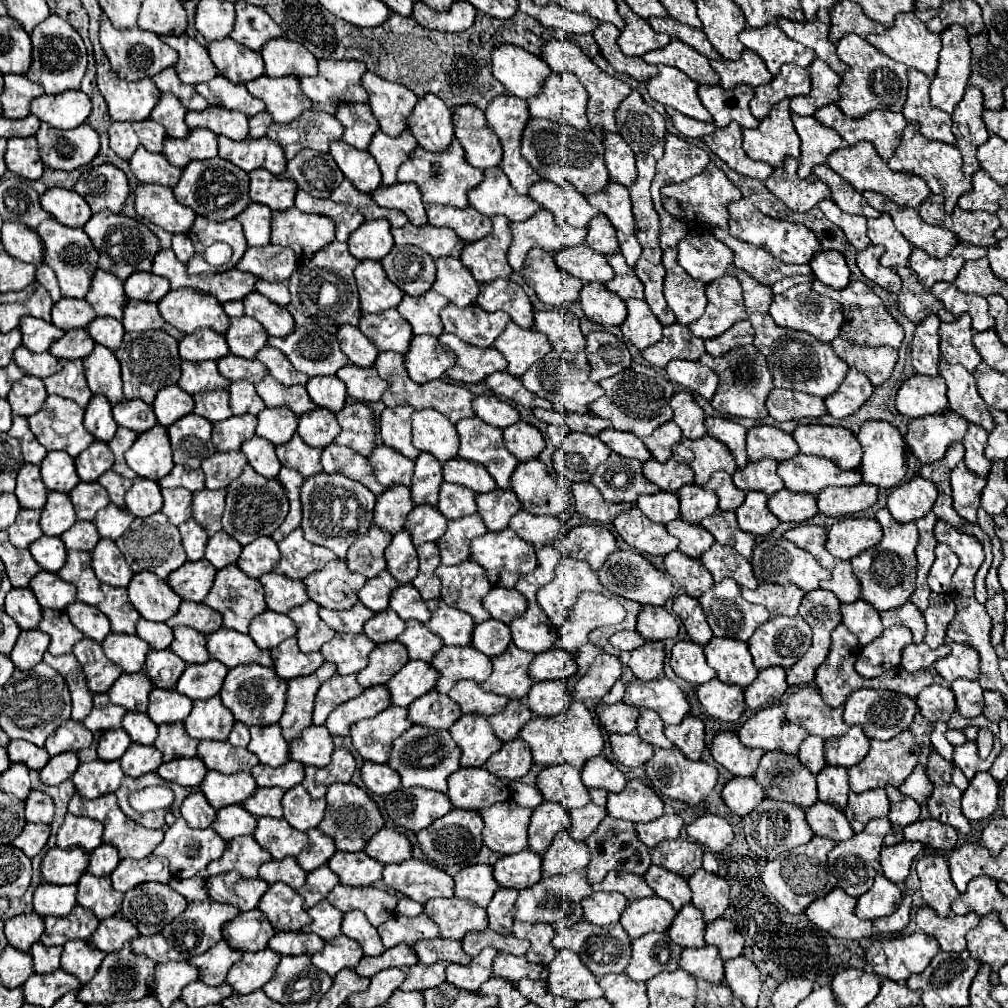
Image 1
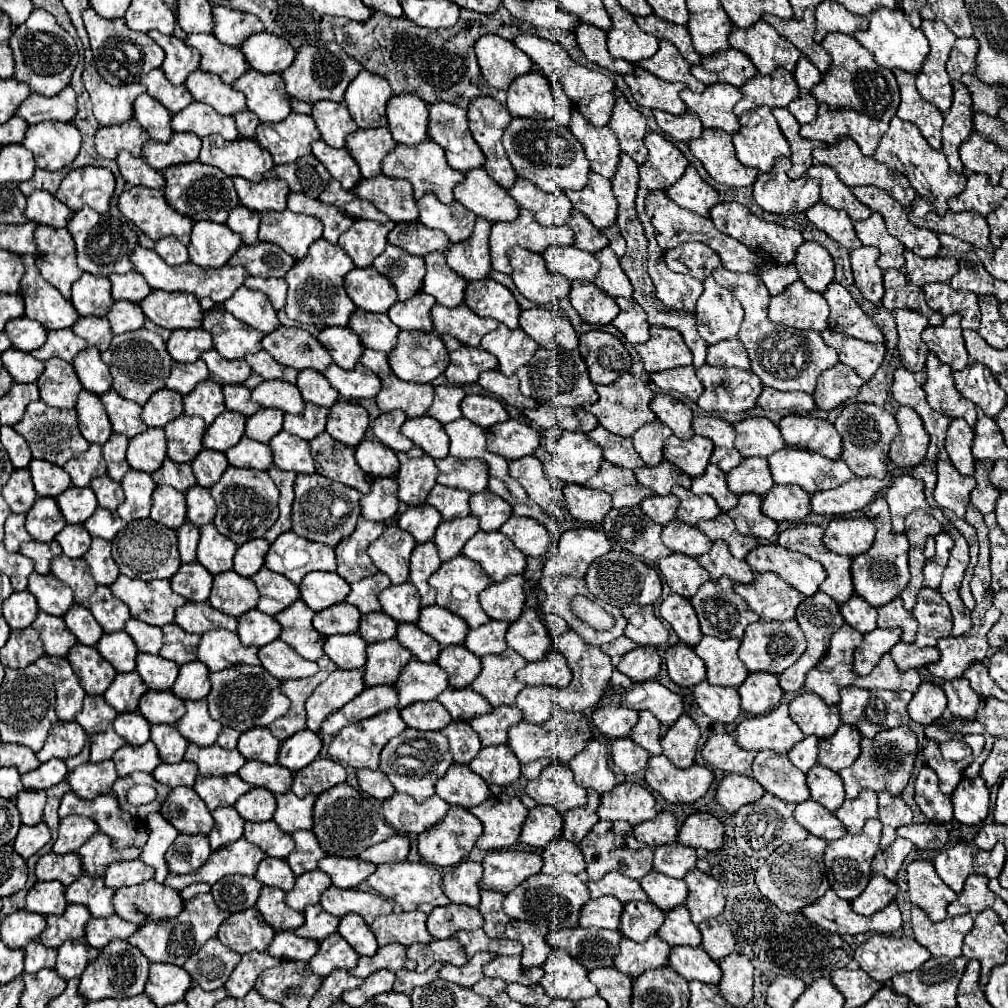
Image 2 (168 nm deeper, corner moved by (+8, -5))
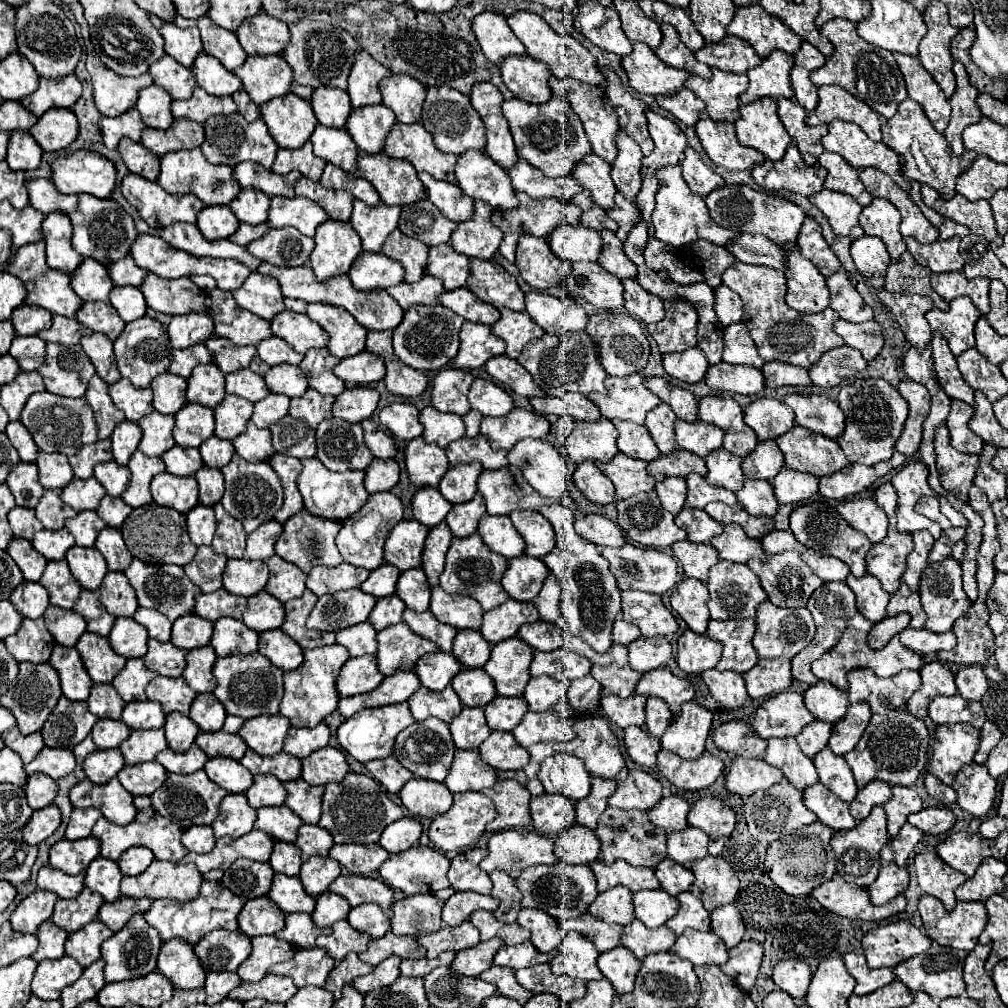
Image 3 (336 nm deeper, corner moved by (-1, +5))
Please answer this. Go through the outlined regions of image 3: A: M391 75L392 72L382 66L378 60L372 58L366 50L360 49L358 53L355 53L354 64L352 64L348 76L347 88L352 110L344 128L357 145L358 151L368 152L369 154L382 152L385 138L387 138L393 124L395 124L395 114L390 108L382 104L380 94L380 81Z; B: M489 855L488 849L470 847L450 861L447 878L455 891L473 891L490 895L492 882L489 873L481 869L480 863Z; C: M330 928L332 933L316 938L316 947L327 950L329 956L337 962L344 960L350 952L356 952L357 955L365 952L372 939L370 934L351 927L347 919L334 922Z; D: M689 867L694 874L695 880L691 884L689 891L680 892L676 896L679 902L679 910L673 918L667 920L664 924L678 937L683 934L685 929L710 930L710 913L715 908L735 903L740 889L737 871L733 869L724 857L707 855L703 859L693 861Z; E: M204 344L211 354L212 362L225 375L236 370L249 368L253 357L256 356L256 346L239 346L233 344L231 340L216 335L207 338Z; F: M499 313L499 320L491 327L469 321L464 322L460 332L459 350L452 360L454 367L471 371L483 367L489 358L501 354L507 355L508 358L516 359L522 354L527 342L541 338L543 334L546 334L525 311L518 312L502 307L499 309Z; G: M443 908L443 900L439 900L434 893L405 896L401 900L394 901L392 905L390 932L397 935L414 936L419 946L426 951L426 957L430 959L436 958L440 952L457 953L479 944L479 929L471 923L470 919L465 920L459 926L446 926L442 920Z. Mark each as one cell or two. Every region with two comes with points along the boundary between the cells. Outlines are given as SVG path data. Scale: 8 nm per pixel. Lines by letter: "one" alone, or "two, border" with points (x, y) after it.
A: two, border (381, 103), (366, 105), (352, 108)
B: one
C: one
D: two, border (687, 891), (690, 891), (709, 913)
E: one
F: two, border (491, 327), (491, 331), (504, 342), (505, 353)
G: two, border (444, 925), (434, 932), (422, 933), (416, 938)

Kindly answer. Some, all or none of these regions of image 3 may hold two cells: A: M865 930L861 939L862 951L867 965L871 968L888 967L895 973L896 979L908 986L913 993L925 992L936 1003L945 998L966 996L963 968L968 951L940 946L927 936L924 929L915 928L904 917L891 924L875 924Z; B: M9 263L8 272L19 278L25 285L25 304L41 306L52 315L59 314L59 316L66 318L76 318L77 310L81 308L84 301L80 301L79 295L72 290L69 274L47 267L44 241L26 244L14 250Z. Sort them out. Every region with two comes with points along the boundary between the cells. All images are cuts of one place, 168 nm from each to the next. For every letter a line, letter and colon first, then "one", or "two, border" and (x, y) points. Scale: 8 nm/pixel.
A: two, border (932, 941), (925, 951), (901, 961), (892, 969)
B: one

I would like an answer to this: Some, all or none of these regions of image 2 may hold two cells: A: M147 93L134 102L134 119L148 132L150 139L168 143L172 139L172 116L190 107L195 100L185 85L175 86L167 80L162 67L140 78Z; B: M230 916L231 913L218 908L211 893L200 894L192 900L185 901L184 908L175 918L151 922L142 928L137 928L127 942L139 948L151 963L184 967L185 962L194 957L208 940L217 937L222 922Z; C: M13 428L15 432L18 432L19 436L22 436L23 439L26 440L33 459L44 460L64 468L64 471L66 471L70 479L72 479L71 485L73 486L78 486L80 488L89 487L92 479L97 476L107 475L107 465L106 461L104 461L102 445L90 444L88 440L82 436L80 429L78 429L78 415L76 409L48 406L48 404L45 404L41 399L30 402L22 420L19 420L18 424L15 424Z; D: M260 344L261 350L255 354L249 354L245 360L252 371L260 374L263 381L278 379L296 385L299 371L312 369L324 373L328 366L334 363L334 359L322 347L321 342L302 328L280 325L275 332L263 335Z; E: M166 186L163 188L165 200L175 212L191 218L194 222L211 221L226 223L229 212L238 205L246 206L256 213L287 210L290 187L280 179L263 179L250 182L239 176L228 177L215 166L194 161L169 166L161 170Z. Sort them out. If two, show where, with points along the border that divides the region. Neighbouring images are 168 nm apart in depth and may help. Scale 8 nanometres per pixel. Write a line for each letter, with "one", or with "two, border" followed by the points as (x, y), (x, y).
A: two, border (146, 93), (157, 99), (172, 115)
B: one
C: two, border (90, 444), (82, 453), (75, 455), (61, 467)
D: two, border (261, 349), (264, 349), (279, 363), (299, 370)
E: two, border (232, 177), (233, 188), (240, 204)

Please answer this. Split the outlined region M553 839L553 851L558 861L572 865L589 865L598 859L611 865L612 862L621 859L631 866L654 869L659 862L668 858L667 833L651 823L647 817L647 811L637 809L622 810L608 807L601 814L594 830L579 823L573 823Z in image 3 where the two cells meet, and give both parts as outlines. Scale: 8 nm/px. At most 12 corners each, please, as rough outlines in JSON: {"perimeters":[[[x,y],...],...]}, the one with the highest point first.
{"perimeters":[[[608,807],[594,829],[600,860],[654,869],[667,833],[647,811]],[[573,823],[553,839],[558,861],[589,865],[600,859],[594,830]]]}

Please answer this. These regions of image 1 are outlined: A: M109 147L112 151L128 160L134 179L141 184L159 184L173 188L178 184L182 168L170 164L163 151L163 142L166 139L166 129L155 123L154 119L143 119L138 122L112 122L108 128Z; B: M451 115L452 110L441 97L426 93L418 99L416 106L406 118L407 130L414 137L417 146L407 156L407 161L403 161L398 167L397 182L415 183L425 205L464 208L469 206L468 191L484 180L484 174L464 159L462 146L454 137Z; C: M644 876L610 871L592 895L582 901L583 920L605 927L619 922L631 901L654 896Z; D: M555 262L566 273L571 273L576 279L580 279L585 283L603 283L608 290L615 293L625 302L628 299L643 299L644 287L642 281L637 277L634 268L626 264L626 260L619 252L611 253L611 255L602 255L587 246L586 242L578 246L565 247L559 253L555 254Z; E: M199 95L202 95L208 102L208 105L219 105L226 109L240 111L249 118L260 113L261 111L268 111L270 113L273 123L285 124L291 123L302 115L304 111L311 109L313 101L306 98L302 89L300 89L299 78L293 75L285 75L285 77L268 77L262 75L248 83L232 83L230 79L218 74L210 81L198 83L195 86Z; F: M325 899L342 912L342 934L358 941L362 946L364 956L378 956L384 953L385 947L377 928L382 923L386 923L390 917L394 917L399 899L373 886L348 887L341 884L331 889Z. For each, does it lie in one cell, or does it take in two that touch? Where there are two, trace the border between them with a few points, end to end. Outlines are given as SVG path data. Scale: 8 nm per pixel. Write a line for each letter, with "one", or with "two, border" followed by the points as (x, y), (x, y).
A: two, border (161, 153), (148, 150), (140, 145), (129, 156), (128, 160)
B: two, border (454, 137), (447, 147), (438, 152), (425, 150), (421, 146), (417, 146)
C: two, border (596, 888), (604, 891), (616, 891), (628, 902)
D: two, border (606, 256), (605, 259), (611, 267), (613, 275), (605, 284)
E: two, border (245, 84), (245, 88), (264, 103), (265, 110)
F: two, border (343, 914), (350, 910), (359, 909), (377, 927)

